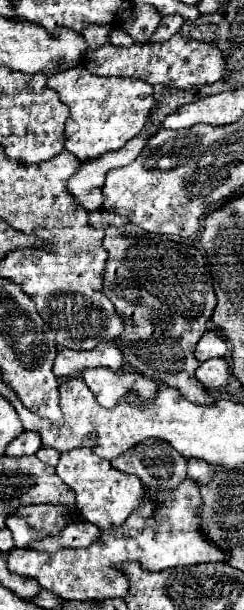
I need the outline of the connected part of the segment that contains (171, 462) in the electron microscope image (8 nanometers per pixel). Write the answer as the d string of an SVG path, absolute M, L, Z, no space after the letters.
M144 441L134 445L124 455L112 459L112 467L140 477L146 487L160 489L174 489L188 477L186 459L166 441Z

